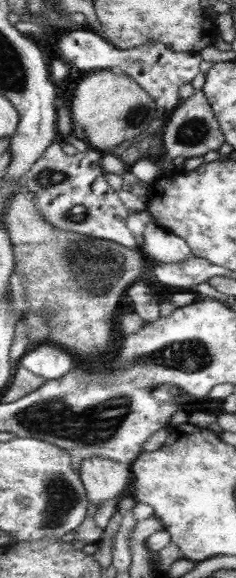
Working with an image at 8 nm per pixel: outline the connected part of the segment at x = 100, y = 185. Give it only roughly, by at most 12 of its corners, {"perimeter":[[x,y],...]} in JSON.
{"perimeter":[[55,140],[23,177],[58,230],[138,248],[104,153]]}

